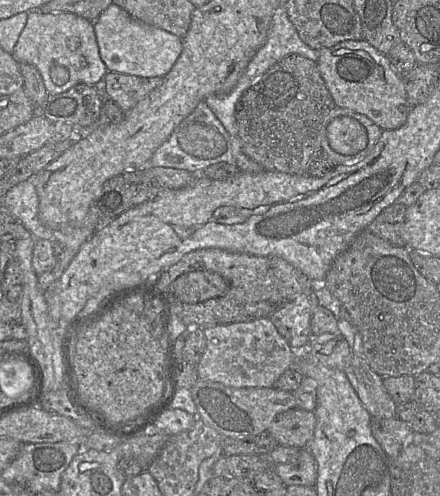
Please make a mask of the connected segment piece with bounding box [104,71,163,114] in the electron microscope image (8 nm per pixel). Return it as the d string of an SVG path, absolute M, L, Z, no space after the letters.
M108 71L104 79L108 97L124 114L163 82L162 77L140 77L114 71Z

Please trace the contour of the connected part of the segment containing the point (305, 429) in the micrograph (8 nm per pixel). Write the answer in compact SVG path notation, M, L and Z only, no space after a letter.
M294 408L277 416L268 431L280 446L308 447L314 436L316 417L314 411Z

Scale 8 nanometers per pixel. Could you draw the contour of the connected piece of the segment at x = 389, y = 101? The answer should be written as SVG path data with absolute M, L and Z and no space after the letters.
M349 40L318 51L317 66L336 106L368 117L383 130L395 130L404 125L413 106L408 101L403 77L392 67L386 55L381 54L365 40Z

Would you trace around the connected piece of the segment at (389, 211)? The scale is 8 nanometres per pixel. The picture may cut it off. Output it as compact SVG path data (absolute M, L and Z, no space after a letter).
M398 202L384 209L367 227L371 233L398 247L406 247L402 236L407 207Z

